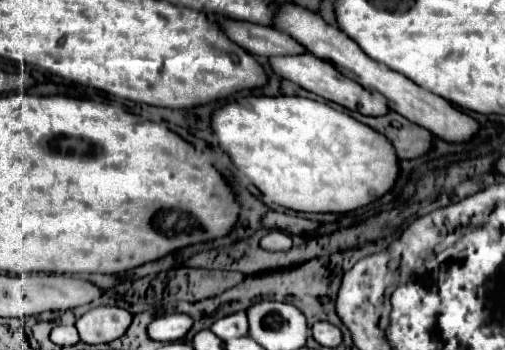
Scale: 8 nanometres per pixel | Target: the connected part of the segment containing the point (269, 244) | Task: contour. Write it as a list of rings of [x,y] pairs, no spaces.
[[[269,230],[261,240],[261,248],[265,250],[289,250],[291,248],[291,236],[281,230]]]

